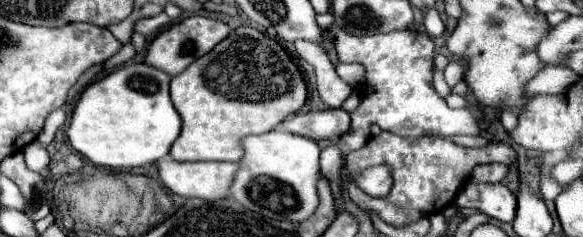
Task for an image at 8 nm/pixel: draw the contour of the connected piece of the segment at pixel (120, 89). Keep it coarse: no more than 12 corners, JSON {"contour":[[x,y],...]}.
{"contour":[[125,64],[89,84],[67,138],[99,168],[169,154],[171,76]]}

